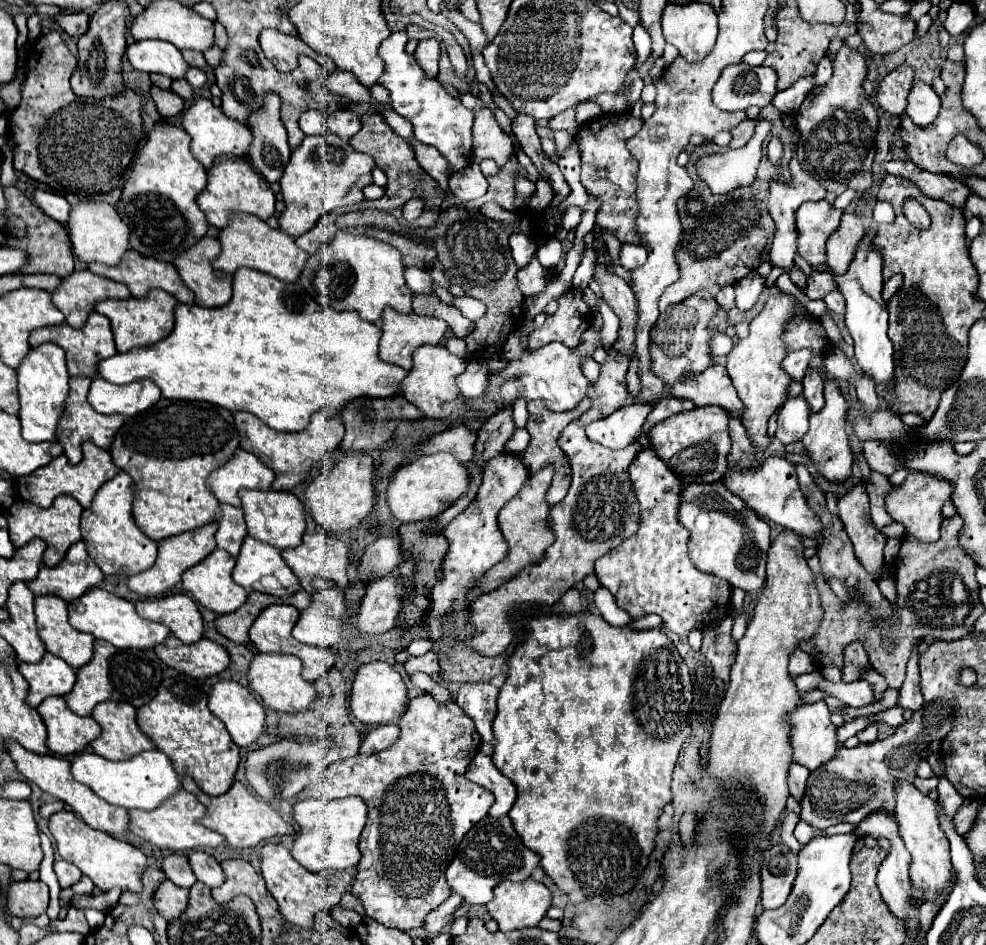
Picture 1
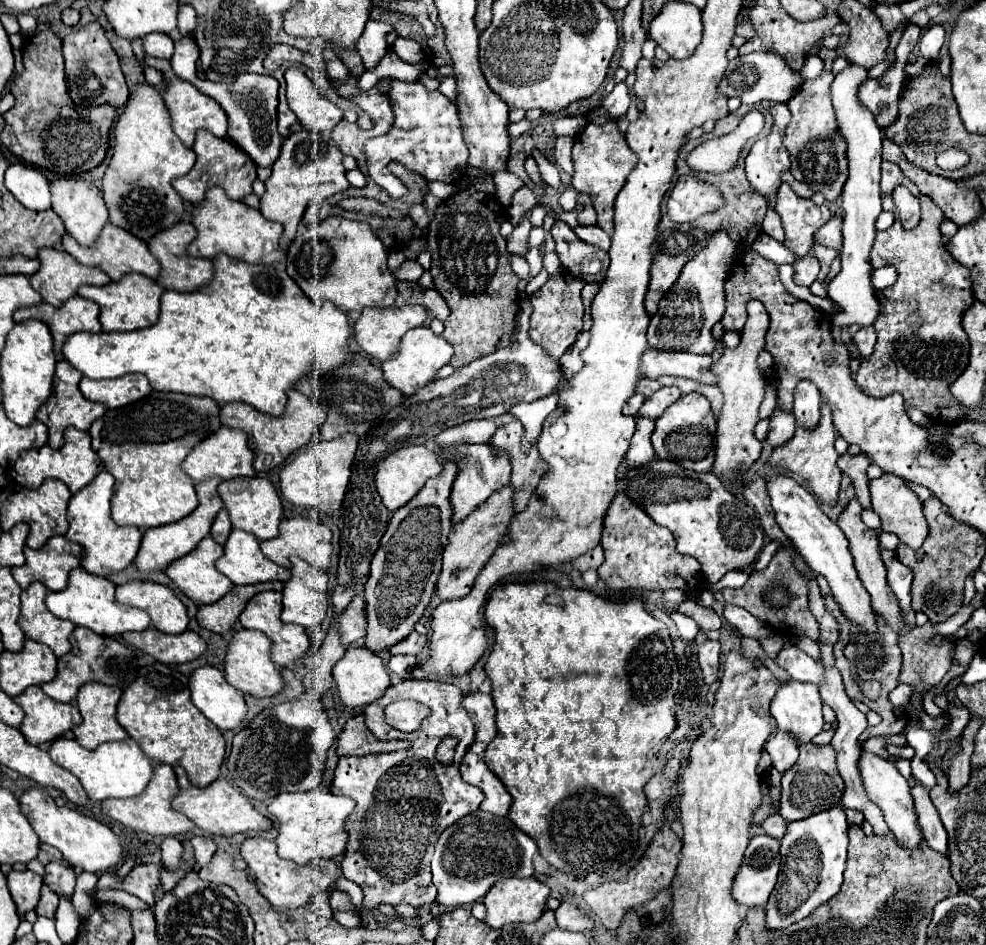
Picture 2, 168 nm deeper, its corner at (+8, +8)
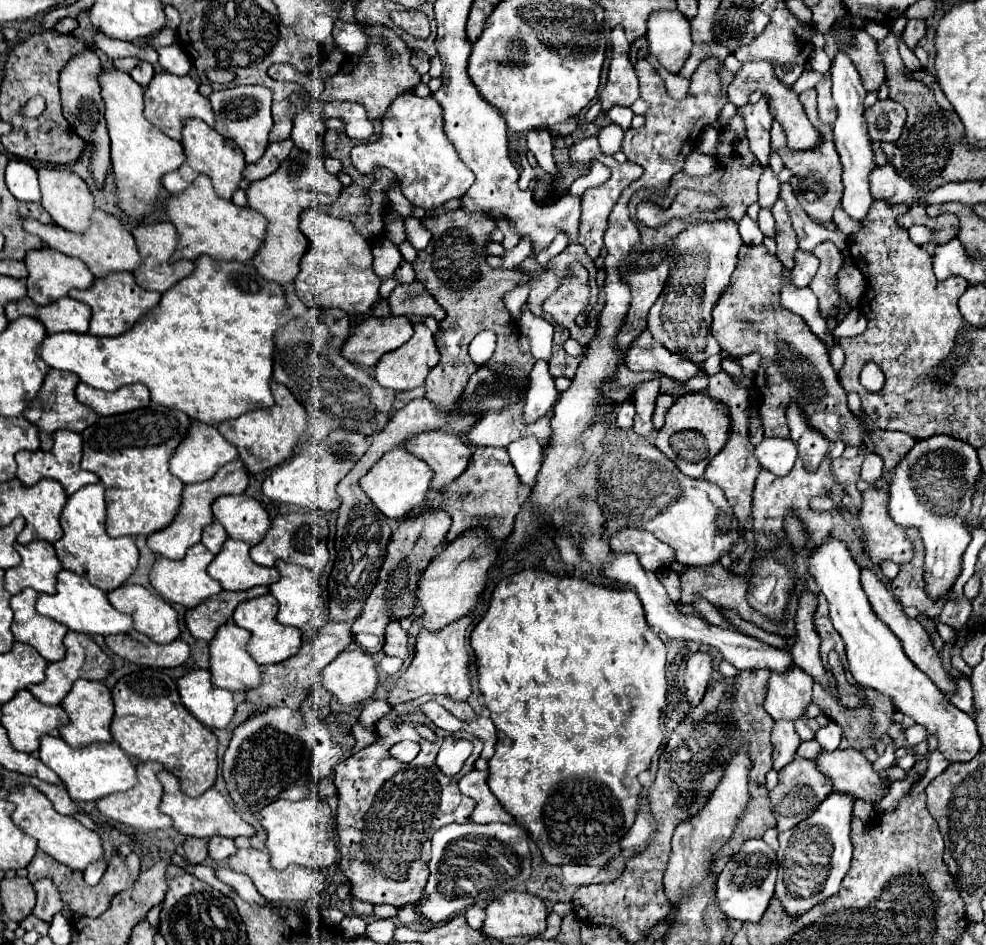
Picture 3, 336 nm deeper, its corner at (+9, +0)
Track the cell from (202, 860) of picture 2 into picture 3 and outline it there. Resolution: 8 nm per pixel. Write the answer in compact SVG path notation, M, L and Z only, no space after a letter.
M214 836L214 838L210 840L208 854L210 854L212 860L224 860L224 858L230 858L232 854L236 854L236 844L234 844L232 838Z

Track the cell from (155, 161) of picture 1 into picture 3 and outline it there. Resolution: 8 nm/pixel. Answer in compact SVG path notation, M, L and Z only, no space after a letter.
M102 68L100 94L106 104L106 124L112 140L112 168L118 184L118 206L134 220L144 220L154 210L158 196L160 178L176 170L184 162L184 150L178 140L168 138L160 128L144 118L144 88L132 80L128 72L112 68Z

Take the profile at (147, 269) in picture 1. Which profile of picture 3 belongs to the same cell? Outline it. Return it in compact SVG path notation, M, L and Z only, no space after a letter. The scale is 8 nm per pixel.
M102 210L92 212L90 226L82 234L68 232L68 230L56 226L56 224L42 224L38 220L32 220L32 218L24 218L24 230L30 232L30 234L40 236L46 246L50 246L54 250L60 250L66 256L80 258L96 278L106 276L110 272L120 272L120 270L132 272L140 264L140 254L136 250L136 244L134 244L134 238L132 238L130 230L118 218L114 218L112 214L102 212Z

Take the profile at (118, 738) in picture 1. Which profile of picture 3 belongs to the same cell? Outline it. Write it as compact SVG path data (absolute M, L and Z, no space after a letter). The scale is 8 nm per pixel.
M76 680L72 684L72 690L68 692L68 696L60 702L60 706L66 710L70 722L66 726L60 726L60 738L64 738L70 746L80 748L80 746L88 746L92 742L108 742L112 740L110 736L110 722L114 716L114 702L112 702L112 694L110 690L96 680Z

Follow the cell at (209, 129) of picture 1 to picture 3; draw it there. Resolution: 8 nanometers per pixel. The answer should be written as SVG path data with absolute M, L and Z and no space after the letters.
M170 72L154 74L152 82L144 90L144 116L174 140L182 138L182 120L200 118L208 126L214 126L214 116L208 98L198 92L198 84L190 76L176 76Z

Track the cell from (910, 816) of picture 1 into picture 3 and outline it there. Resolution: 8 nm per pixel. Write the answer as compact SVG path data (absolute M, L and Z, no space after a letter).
M836 748L834 752L822 750L816 756L816 768L832 780L836 792L850 792L868 802L874 802L876 796L886 794L872 764L854 748Z

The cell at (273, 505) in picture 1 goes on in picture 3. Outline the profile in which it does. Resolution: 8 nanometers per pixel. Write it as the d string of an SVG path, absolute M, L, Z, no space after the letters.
M246 494L216 498L212 514L230 538L244 540L250 546L258 544L270 526L268 512L260 506L260 502Z

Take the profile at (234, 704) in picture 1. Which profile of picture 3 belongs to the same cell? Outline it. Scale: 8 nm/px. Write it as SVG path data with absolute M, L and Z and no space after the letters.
M196 668L178 680L178 694L188 712L208 728L226 728L234 716L230 690L210 684L210 672Z

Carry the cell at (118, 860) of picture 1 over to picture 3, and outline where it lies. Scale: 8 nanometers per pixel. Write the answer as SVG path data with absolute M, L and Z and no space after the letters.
M12 786L8 798L12 804L16 804L16 810L12 814L14 824L26 832L28 836L36 838L38 848L46 854L50 854L54 860L58 860L64 866L72 866L74 870L86 870L86 866L98 858L104 856L102 840L96 832L84 828L74 816L62 816L54 810L52 802L34 786Z

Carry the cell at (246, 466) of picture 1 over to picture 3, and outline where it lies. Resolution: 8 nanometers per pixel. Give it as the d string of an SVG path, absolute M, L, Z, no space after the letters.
M192 422L186 436L182 438L180 446L176 446L176 454L170 458L170 472L180 478L184 484L194 484L194 482L204 482L210 480L224 464L238 460L238 454L230 442L222 438L222 434L208 424Z

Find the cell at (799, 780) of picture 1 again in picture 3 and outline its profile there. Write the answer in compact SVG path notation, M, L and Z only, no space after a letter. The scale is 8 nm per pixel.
M776 720L774 726L772 726L772 734L770 734L770 740L772 740L772 746L774 746L774 752L772 752L772 758L774 758L774 770L782 770L788 762L794 760L794 754L796 754L796 748L798 744L802 742L794 730L794 724L788 722L788 720Z

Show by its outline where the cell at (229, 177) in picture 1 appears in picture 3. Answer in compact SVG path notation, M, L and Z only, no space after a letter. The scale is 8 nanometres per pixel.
M186 118L184 120L184 128L182 128L182 148L184 148L184 164L180 166L180 170L174 170L174 172L168 172L164 174L164 178L160 180L162 186L174 194L174 192L180 192L184 190L186 186L192 184L192 178L196 178L196 174L208 174L210 180L212 180L212 186L216 190L216 194L220 198L226 198L230 200L232 198L232 192L238 188L238 182L242 180L242 170L246 166L246 160L244 160L244 154L242 150L228 138L222 138L222 134L218 134L212 126L208 126L206 122L202 120L196 120L196 118Z

